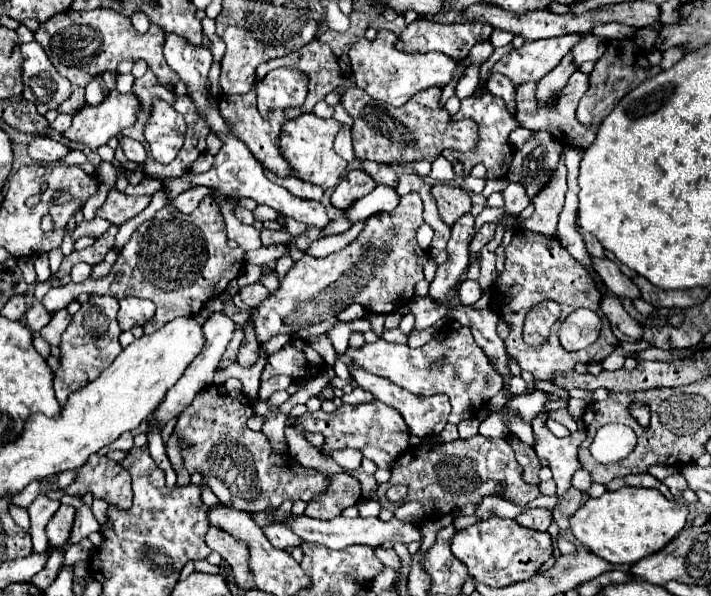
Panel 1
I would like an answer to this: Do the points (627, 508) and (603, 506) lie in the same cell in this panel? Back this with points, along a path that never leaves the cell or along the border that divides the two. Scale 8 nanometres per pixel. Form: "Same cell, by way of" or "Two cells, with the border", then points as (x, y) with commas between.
Same cell, by way of (612, 508)

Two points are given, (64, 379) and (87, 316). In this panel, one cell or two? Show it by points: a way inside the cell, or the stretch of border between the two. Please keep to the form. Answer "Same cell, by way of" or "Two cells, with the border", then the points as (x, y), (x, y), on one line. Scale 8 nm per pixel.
Same cell, by way of (85, 349)

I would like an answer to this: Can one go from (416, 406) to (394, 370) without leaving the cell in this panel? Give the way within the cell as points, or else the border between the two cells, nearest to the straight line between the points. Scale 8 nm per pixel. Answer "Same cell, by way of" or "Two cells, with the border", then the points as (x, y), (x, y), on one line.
Two cells, with the border (355, 365), (361, 367), (364, 371), (368, 371), (368, 373), (389, 379), (398, 387), (404, 388), (414, 395), (447, 395), (451, 405), (449, 422)

